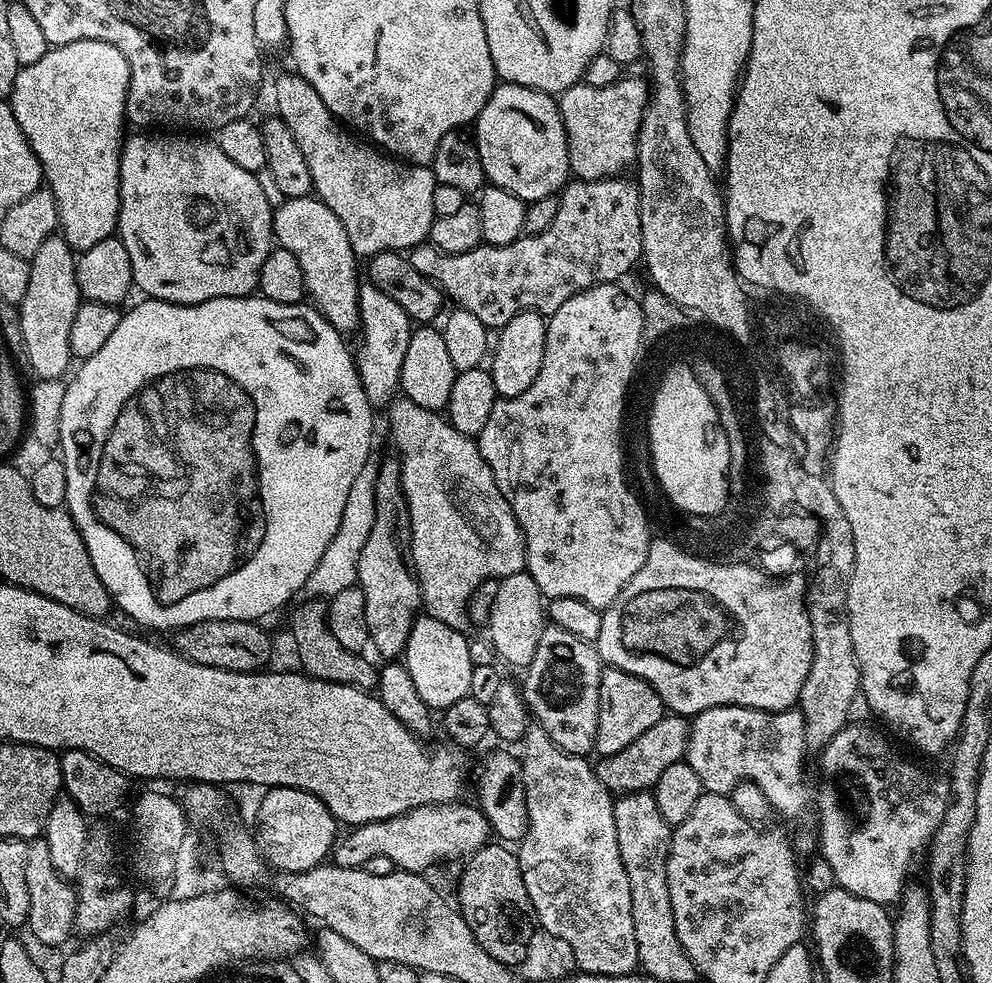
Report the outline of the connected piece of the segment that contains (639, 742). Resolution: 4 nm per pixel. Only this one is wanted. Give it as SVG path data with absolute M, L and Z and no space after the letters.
M665 714L646 734L638 734L626 750L618 750L618 754L603 757L595 765L598 778L613 794L625 792L642 792L655 789L658 778L662 778L662 770L666 766L674 766L674 762L684 760L688 750L689 721L675 714Z

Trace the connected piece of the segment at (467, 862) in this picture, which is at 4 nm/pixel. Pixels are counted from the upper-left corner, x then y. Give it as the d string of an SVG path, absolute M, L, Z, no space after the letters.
M489 842L463 861L455 903L460 917L490 958L509 966L520 966L534 931L534 913L530 894L526 894L526 882L522 882L520 857L508 848L511 847L500 842Z

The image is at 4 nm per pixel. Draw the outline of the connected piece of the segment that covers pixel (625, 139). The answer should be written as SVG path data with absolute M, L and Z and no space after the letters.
M622 78L610 86L590 86L581 82L559 93L560 117L568 143L568 166L575 179L616 178L635 165L636 139L649 91L647 79Z

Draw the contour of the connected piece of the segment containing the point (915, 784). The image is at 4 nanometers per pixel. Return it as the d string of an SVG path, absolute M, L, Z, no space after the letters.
M867 723L848 724L838 734L832 736L832 741L824 745L820 756L820 772L824 775L824 780L828 783L828 788L832 791L832 796L824 796L820 800L820 832L818 831L818 852L830 862L830 867L834 869L834 878L837 885L846 889L850 894L858 898L870 898L870 902L878 902L885 906L892 906L899 901L904 894L904 889L909 883L908 872L916 868L916 863L921 863L922 857L927 853L928 847L942 822L942 816L946 814L946 806L950 798L950 786L948 777L943 771L927 772L920 764L915 764L912 760L907 760L882 733L876 728L868 728Z

